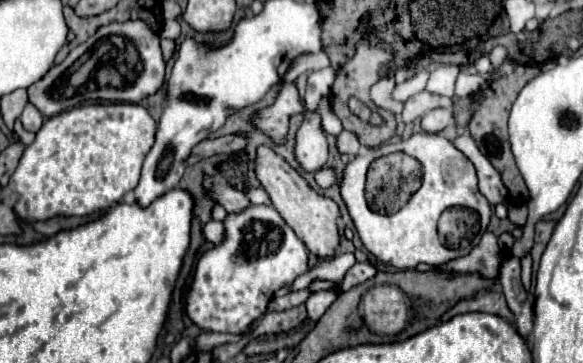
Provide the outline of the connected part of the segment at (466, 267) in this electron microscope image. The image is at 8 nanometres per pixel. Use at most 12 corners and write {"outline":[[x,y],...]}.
{"outline":[[492,232],[482,236],[464,258],[444,264],[446,270],[482,274],[496,280],[500,250]]}

